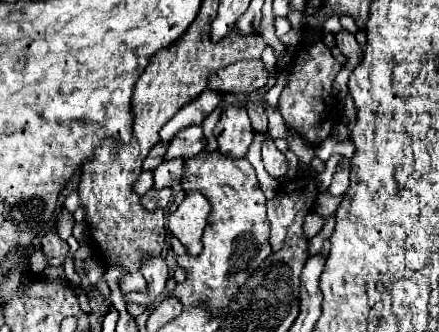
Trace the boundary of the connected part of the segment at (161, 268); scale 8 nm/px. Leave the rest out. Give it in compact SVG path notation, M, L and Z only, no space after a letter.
M149 258L147 262L143 262L141 266L141 274L147 280L147 292L143 294L129 294L129 302L137 302L147 306L147 310L151 310L153 302L165 292L165 284L169 280L169 270L163 258Z

